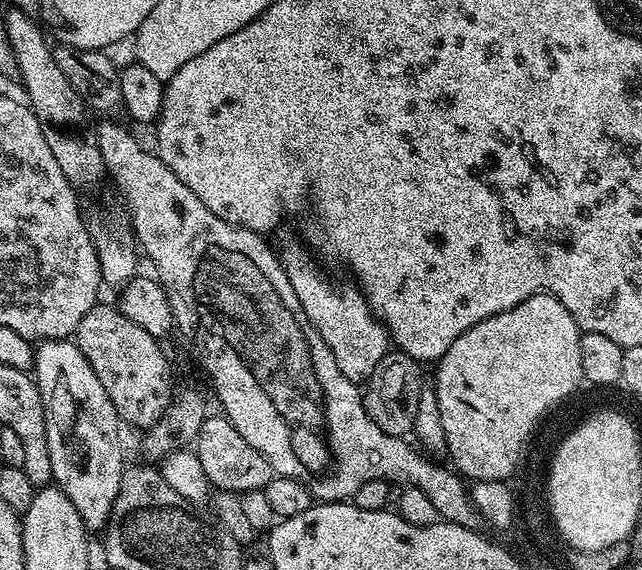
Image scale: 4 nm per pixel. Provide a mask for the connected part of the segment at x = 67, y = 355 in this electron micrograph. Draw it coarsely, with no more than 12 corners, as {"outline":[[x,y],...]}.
{"outline":[[71,339],[35,345],[55,487],[103,529],[122,421]]}

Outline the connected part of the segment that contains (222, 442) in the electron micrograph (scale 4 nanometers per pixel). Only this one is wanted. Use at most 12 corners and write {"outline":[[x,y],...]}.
{"outline":[[228,417],[202,422],[194,451],[209,485],[258,492],[272,467]]}

